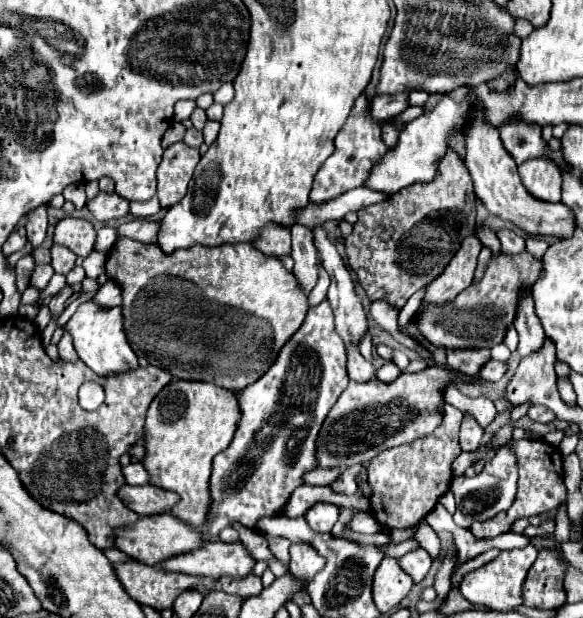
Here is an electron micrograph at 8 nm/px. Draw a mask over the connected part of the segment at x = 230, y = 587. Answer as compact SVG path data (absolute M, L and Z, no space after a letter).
M253 570L247 576L243 576L243 578L221 576L219 584L221 584L221 590L225 590L227 594L239 594L241 598L253 596L253 594L257 594L263 588L261 586L261 578Z

